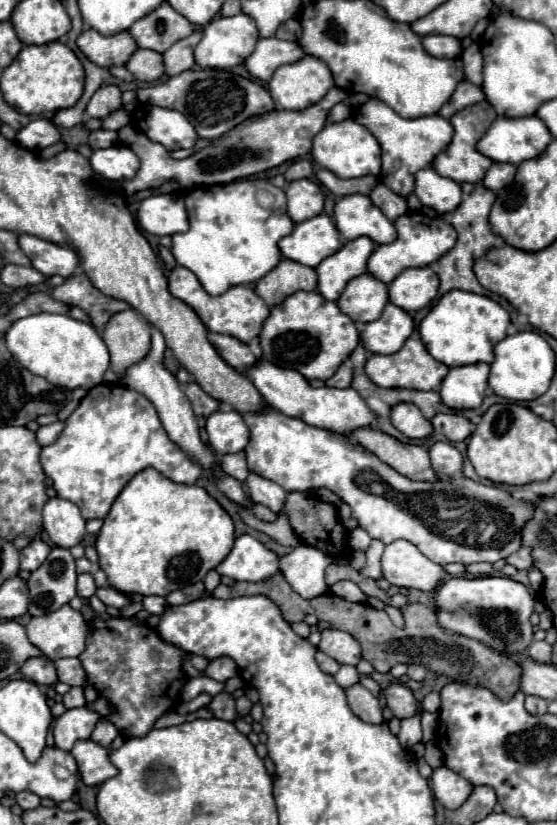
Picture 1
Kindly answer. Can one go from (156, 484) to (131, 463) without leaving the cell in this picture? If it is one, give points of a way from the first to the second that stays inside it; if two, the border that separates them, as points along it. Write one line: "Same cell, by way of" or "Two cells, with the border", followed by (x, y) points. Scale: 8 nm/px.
Two cells, with the border (107, 514), (113, 505), (114, 499), (121, 493), (127, 482), (135, 474), (145, 470), (145, 468), (153, 467), (159, 474), (177, 484), (196, 485)

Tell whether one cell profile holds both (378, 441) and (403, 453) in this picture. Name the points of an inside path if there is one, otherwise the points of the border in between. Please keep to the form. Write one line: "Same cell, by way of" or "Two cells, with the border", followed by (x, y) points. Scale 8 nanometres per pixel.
Same cell, by way of (390, 444)

